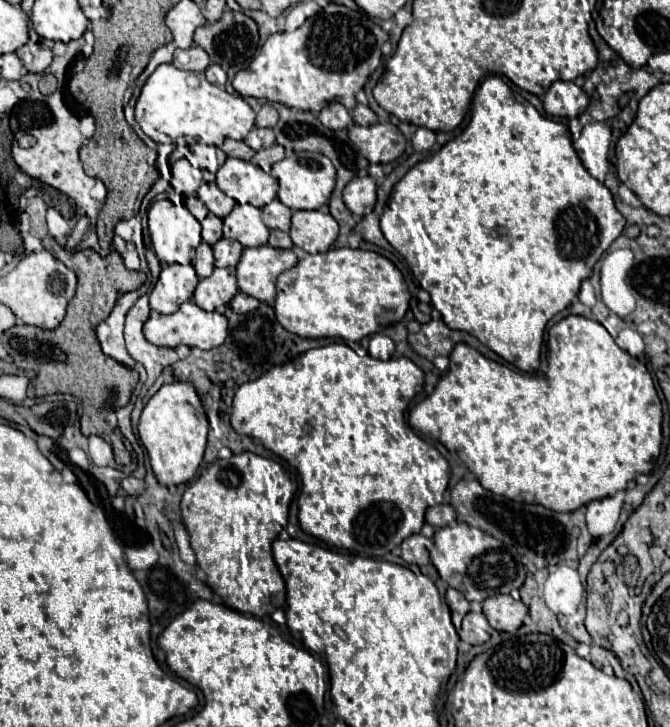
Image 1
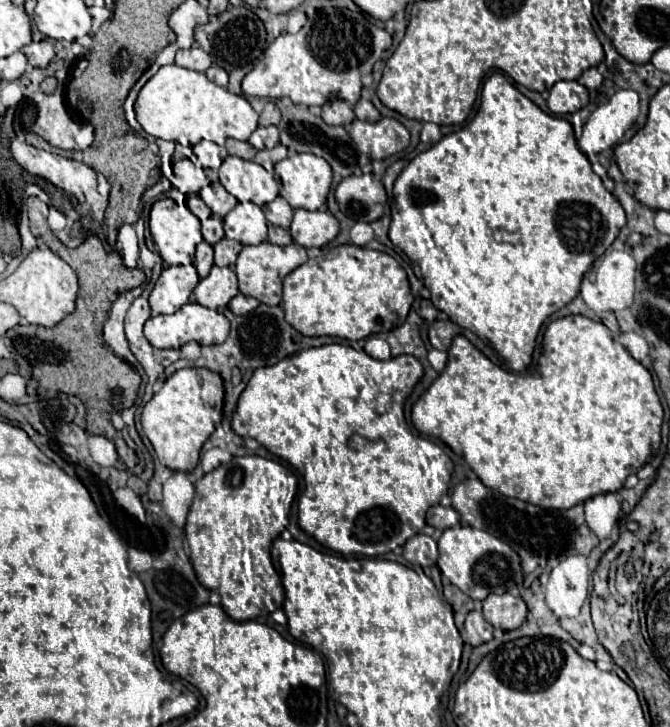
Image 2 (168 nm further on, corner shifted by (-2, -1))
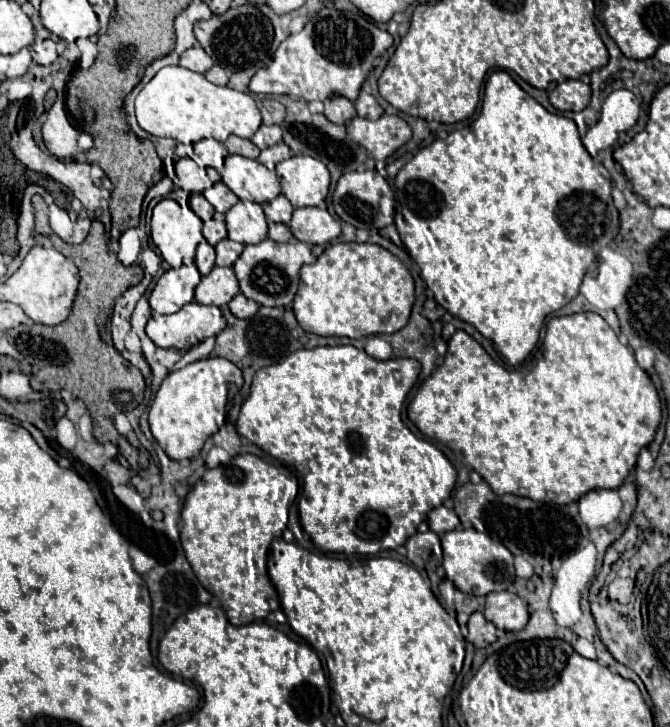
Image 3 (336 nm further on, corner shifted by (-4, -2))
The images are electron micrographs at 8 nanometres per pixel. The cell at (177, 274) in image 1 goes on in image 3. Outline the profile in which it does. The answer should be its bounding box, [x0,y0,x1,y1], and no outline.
[149,266,201,314]

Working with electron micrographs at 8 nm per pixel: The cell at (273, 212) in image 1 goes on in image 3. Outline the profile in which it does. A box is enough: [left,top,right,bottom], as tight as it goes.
[263,194,293,224]

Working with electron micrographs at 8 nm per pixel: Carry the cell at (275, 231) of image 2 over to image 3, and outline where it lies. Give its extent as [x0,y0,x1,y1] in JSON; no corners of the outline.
[269,222,293,242]

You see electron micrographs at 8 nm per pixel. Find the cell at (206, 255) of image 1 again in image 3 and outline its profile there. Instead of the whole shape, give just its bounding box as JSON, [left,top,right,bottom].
[195,242,215,276]

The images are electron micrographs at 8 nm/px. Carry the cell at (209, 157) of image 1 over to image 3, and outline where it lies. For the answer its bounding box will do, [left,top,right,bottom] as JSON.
[175,138,229,172]

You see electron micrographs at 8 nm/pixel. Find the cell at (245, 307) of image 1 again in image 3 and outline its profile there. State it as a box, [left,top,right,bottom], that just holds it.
[229,294,259,318]

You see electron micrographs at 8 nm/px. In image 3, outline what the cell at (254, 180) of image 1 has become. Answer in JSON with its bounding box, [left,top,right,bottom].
[221,156,281,204]

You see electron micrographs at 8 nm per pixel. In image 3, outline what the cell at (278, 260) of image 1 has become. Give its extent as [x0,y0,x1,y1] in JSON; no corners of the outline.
[233,240,317,306]

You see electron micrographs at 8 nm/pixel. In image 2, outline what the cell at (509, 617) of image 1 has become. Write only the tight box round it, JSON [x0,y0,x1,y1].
[483,593,527,631]

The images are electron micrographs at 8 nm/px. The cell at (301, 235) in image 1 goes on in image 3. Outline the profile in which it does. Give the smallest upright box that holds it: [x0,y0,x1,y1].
[289,208,341,246]

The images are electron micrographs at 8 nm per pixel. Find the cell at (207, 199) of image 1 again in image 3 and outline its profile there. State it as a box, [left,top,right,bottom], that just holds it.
[203,182,239,214]

